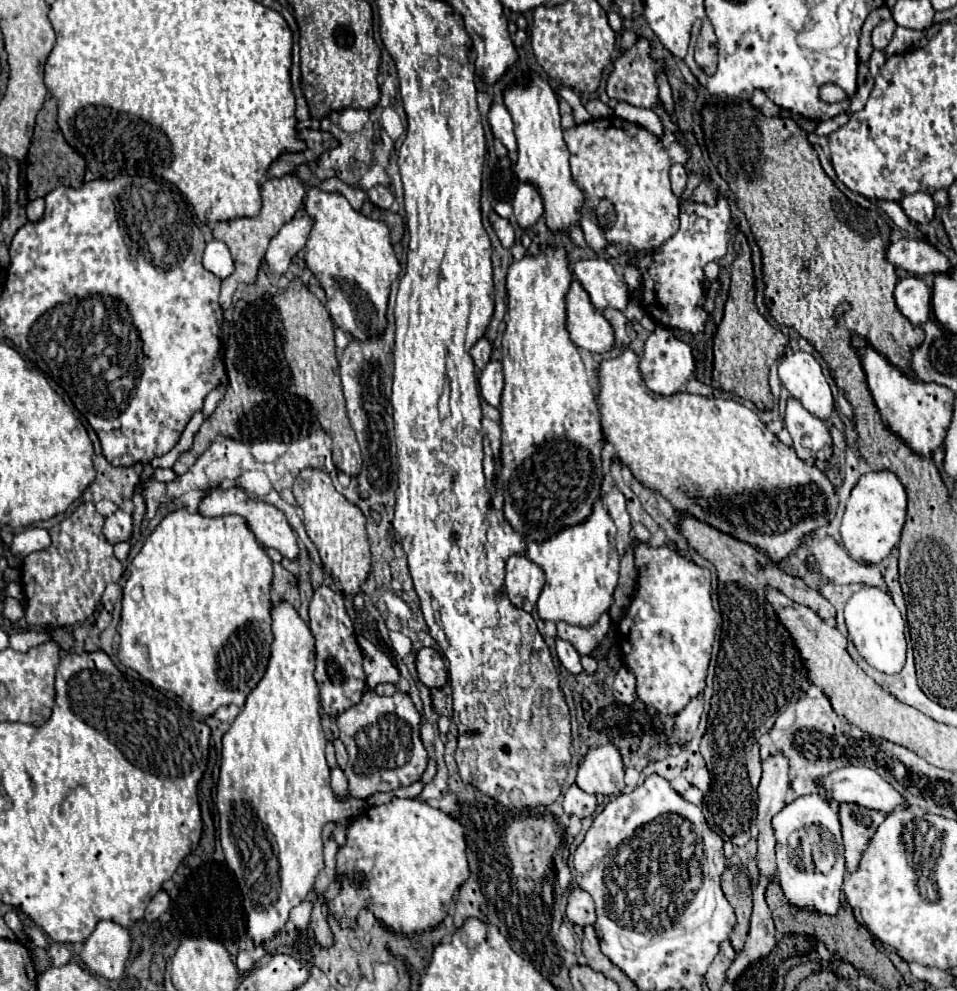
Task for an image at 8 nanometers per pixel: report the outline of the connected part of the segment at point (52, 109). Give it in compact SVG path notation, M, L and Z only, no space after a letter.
M52 95L46 97L46 103L42 111L36 117L36 127L34 127L34 139L30 145L28 153L28 163L26 163L26 181L28 181L28 199L44 197L50 193L56 183L64 183L70 187L80 187L84 181L84 169L86 161L64 141L64 135L60 133L58 127L58 103Z

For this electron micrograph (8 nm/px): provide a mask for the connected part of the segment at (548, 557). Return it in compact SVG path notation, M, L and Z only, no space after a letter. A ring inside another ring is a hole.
M596 499L592 513L580 523L558 531L542 543L528 543L528 559L540 565L546 573L546 585L538 599L538 615L544 621L566 621L570 625L592 627L602 613L612 605L612 593L618 583L618 563L616 553L616 527L604 509L602 501Z

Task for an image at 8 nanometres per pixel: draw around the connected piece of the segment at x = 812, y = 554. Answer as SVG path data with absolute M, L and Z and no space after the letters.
M808 533L800 539L800 549L806 551L806 559L802 561L810 571L820 573L820 577L828 583L850 585L884 585L884 579L874 565L864 565L852 561L842 545L832 537L816 537L816 533Z

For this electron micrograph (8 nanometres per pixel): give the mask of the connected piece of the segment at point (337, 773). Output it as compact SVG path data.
M334 767L332 769L332 791L338 795L338 797L342 797L342 799L346 799L348 797L348 791L346 791L346 787L348 787L348 783L346 783L346 777L344 777L344 773L342 773L342 769L340 767Z

